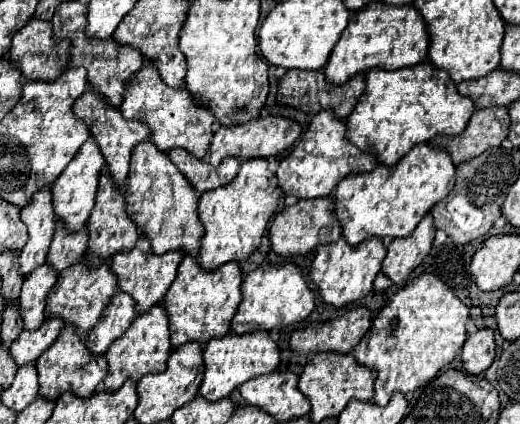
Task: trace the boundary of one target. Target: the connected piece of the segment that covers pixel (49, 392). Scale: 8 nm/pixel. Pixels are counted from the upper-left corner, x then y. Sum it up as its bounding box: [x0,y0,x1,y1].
[35,326,107,400]

